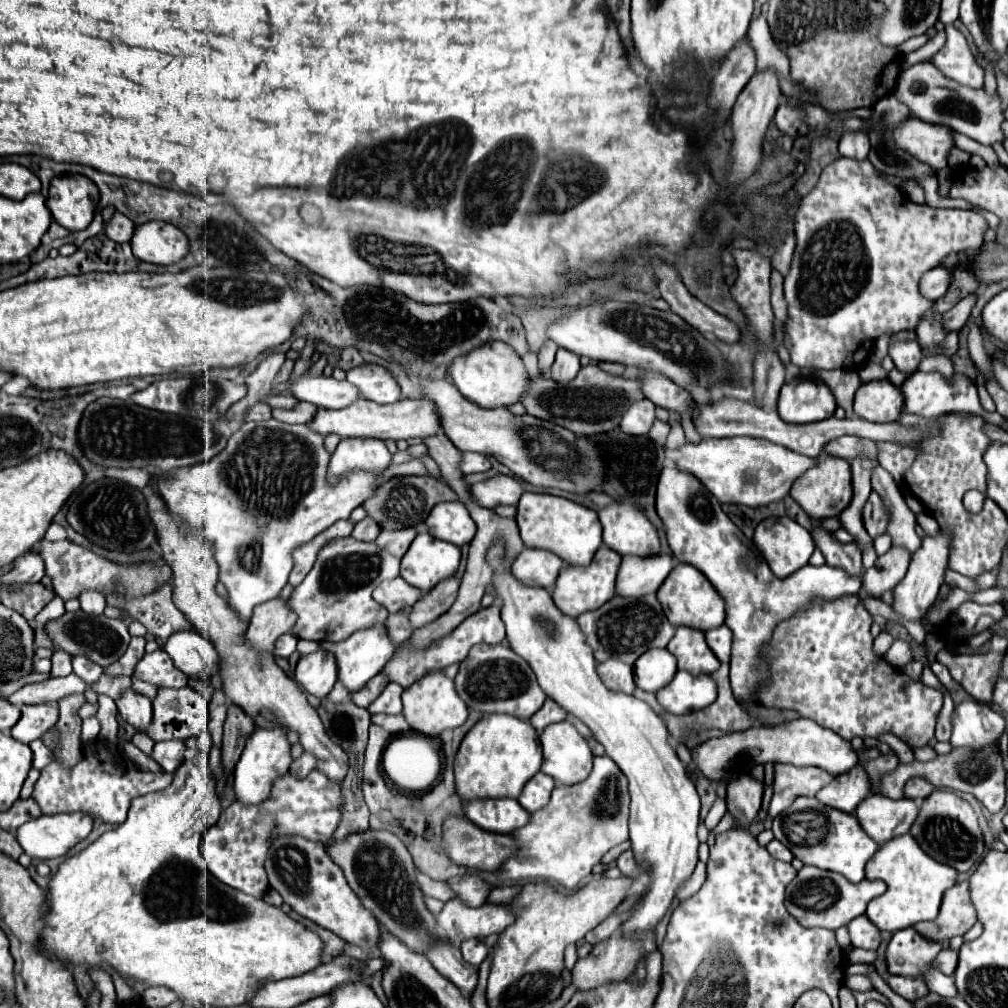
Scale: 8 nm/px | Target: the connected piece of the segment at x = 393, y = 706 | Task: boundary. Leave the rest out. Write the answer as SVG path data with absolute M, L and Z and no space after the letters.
M390 682L383 689L383 693L367 709L371 711L371 715L375 715L375 713L397 715L397 713L401 713L401 693L403 693L403 689L399 687L399 684Z

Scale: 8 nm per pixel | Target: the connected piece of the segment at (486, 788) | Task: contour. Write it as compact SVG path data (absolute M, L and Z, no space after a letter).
M485 715L461 741L455 755L455 793L463 801L475 799L517 799L525 783L539 771L543 761L539 733L529 721L513 715Z

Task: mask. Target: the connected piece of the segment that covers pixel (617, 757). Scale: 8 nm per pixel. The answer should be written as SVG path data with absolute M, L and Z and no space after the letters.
M495 543L487 553L487 561L495 571L493 587L503 601L501 619L507 629L509 647L529 663L545 695L591 729L593 739L605 747L605 753L619 765L629 781L631 845L637 861L651 869L651 879L641 899L641 907L627 915L621 933L629 935L655 929L659 919L667 913L675 891L693 873L699 859L697 825L701 803L695 781L669 745L669 731L663 719L645 701L609 691L601 685L595 671L597 661L577 621L565 617L545 589L527 587L505 571L503 559L505 547L503 543Z

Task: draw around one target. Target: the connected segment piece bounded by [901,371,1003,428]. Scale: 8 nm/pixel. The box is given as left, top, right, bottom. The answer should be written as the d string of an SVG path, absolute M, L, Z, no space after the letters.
M917 371L917 373L913 373L911 377L905 379L905 383L901 385L901 393L905 397L903 411L907 411L907 413L913 413L913 415L919 415L919 417L925 417L925 419L935 419L939 415L953 413L953 411L957 411L957 413L963 413L963 411L965 413L979 413L986 422L1003 428L1003 417L997 411L989 413L981 407L977 387L965 375L955 375L951 381L947 381L937 371L931 371L931 373Z

